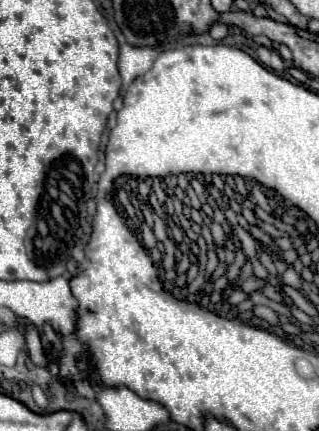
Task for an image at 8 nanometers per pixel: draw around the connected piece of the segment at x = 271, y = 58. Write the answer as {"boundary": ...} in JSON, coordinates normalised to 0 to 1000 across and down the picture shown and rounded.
{"boundary":[[[812,109],[812,114],[806,114],[806,137],[812,137],[831,155],[843,155],[843,160],[856,160],[856,165],[887,165],[887,160],[893,160],[881,128],[875,128],[868,118],[856,118],[856,114]]]}

